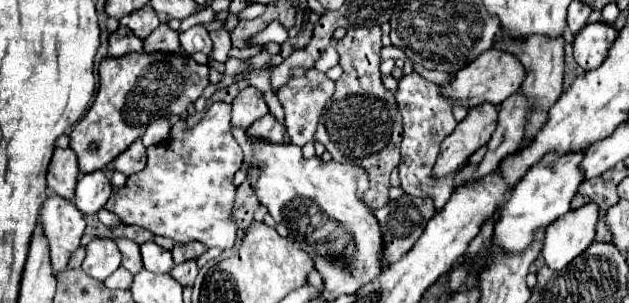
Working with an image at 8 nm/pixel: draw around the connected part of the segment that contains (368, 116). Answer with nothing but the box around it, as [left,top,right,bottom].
[315,28,401,210]

